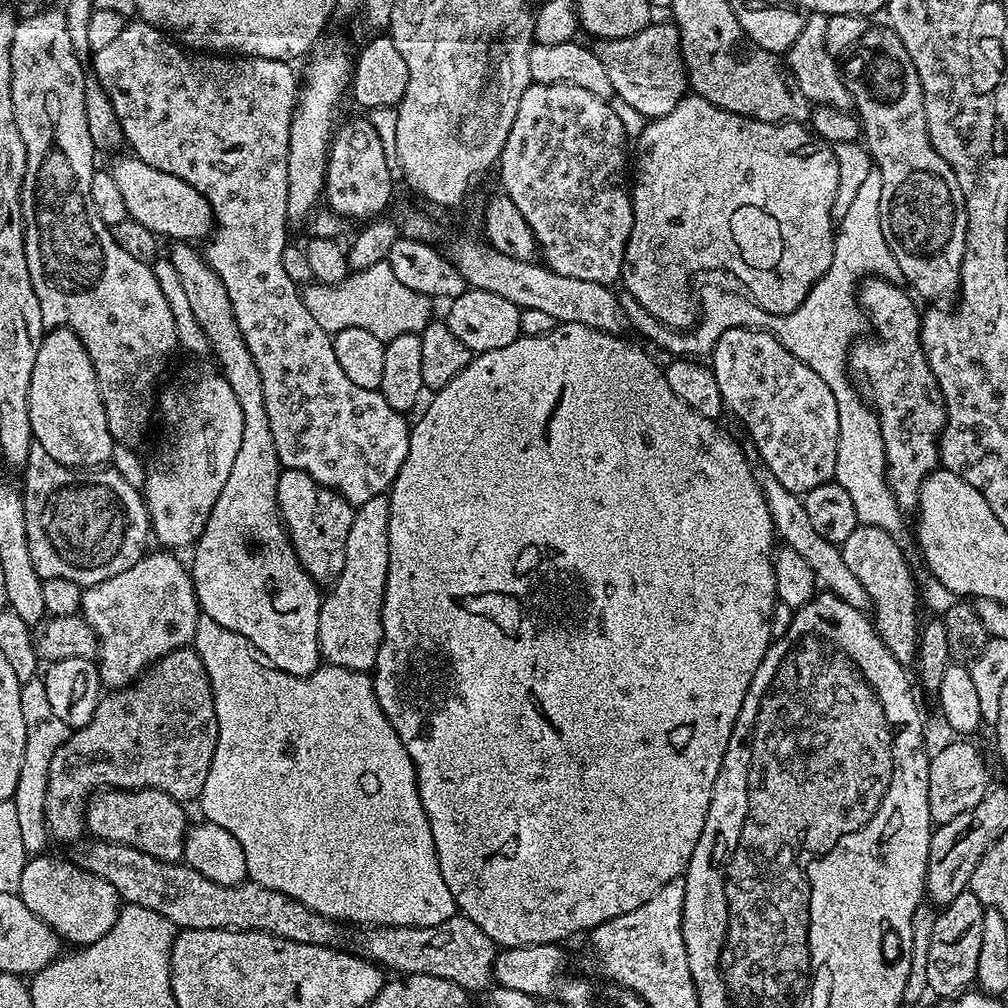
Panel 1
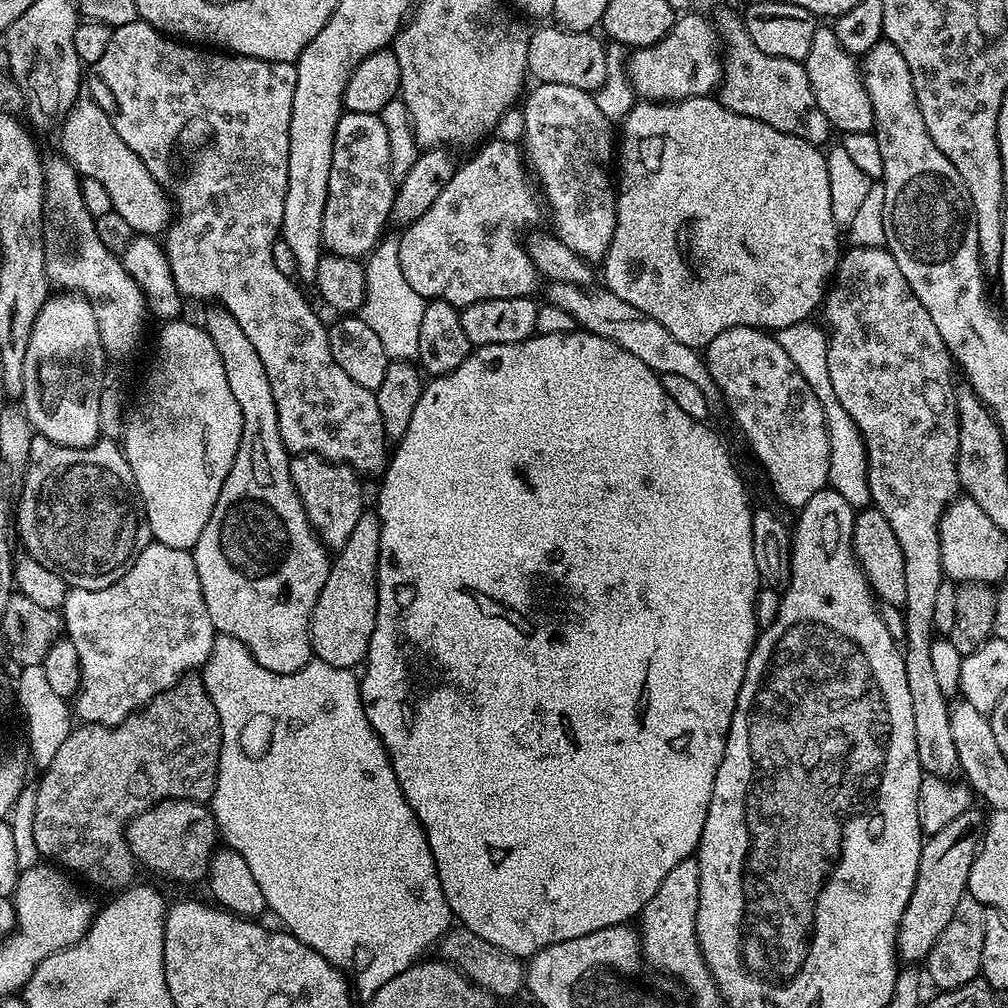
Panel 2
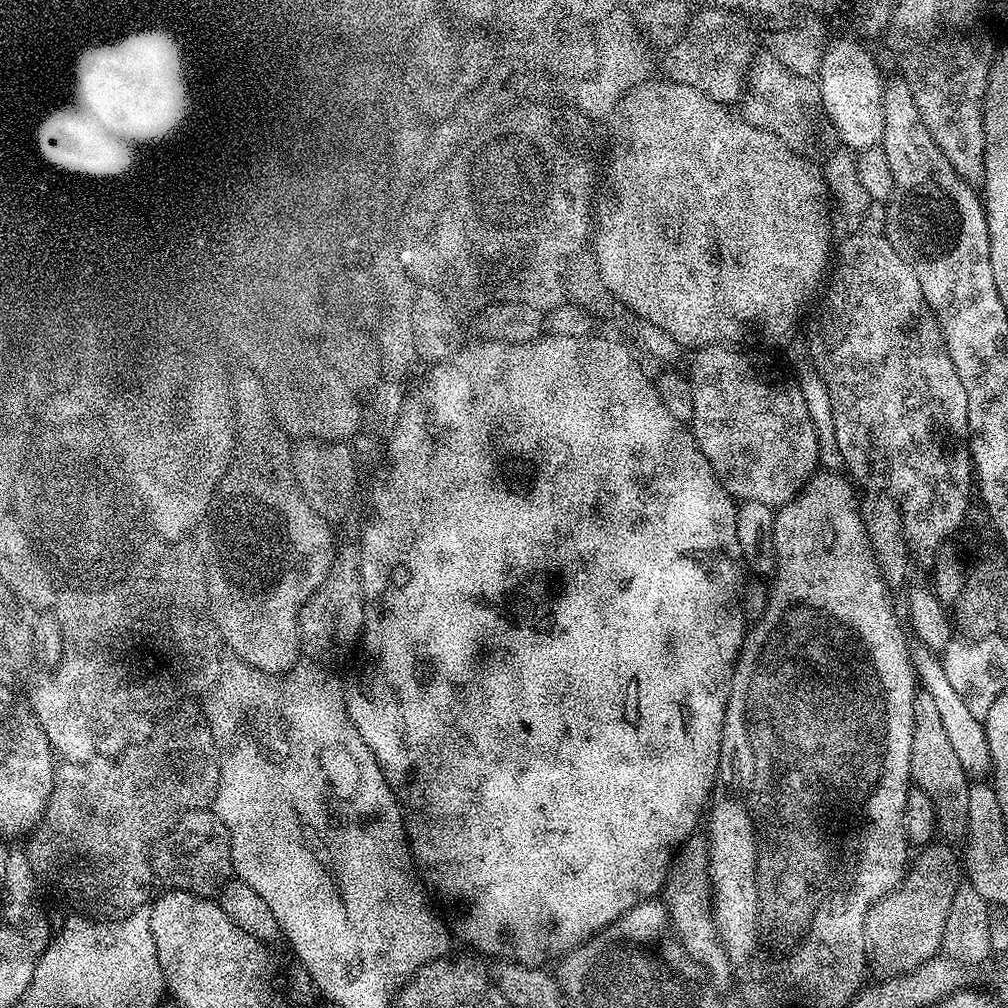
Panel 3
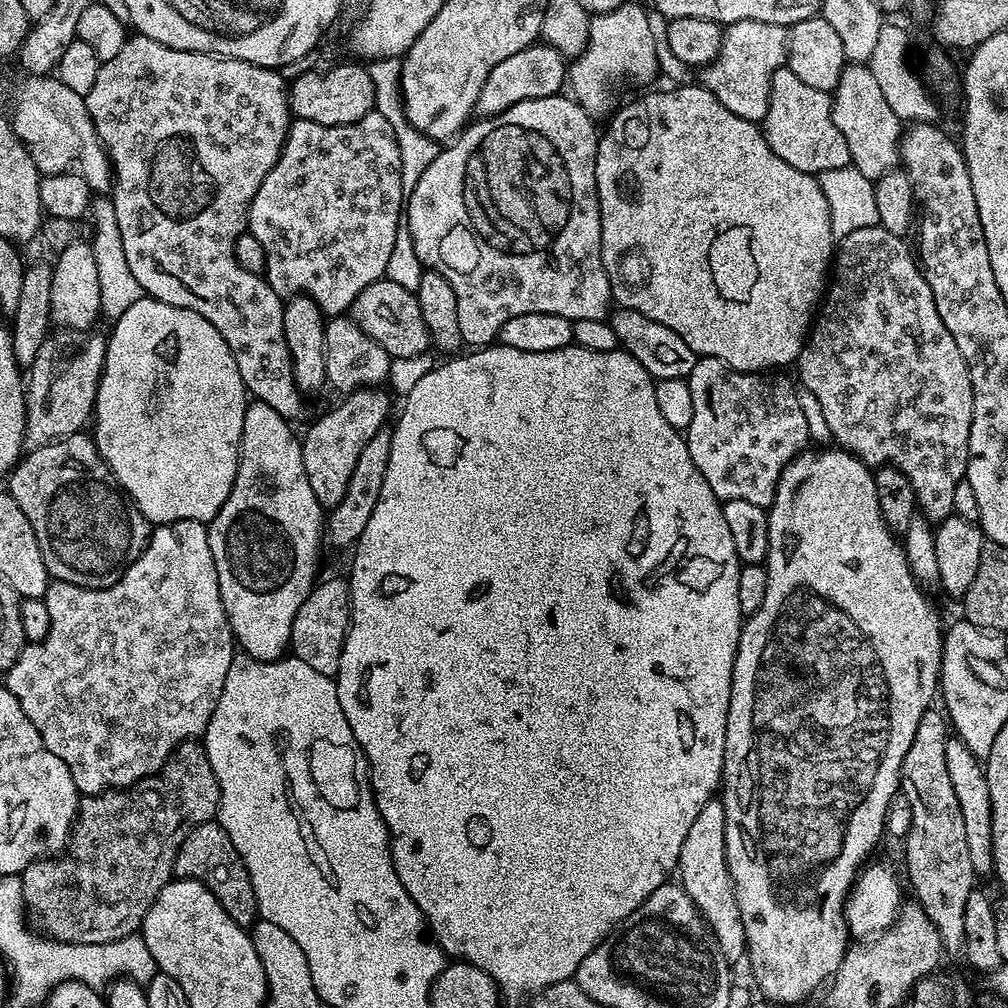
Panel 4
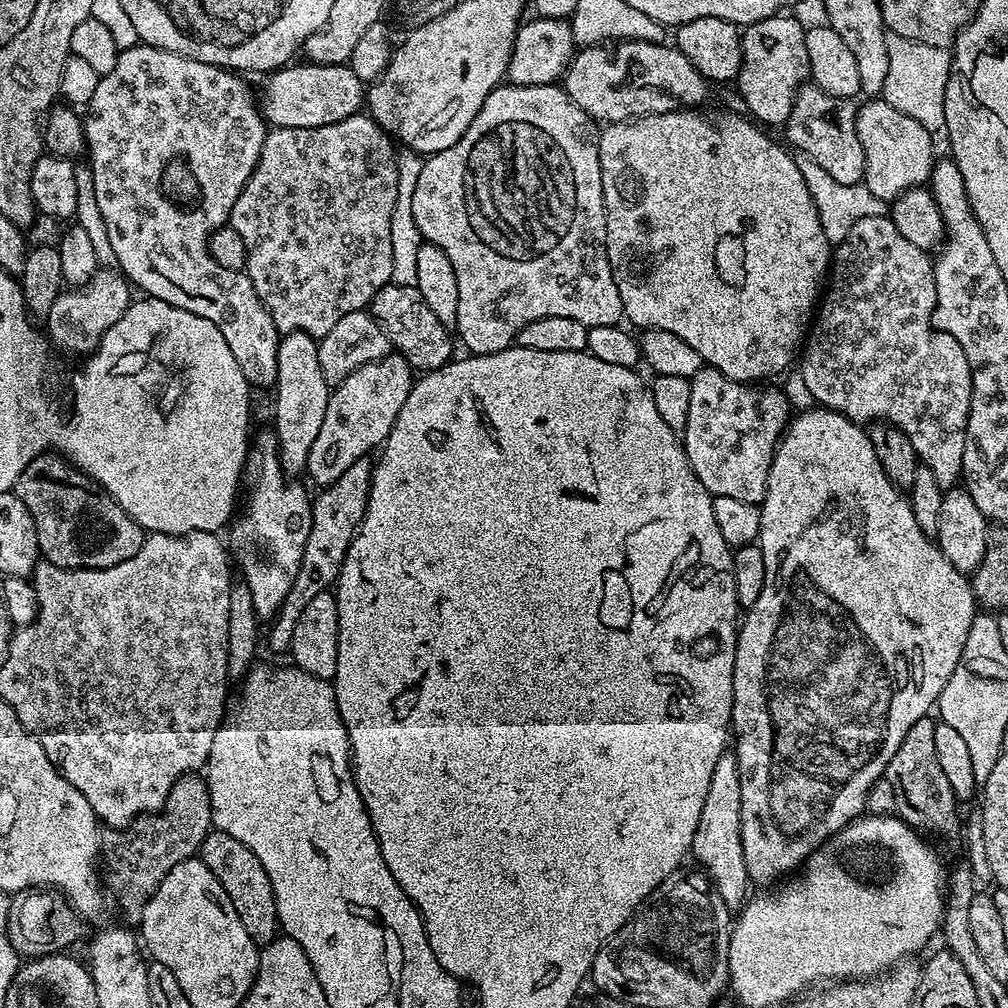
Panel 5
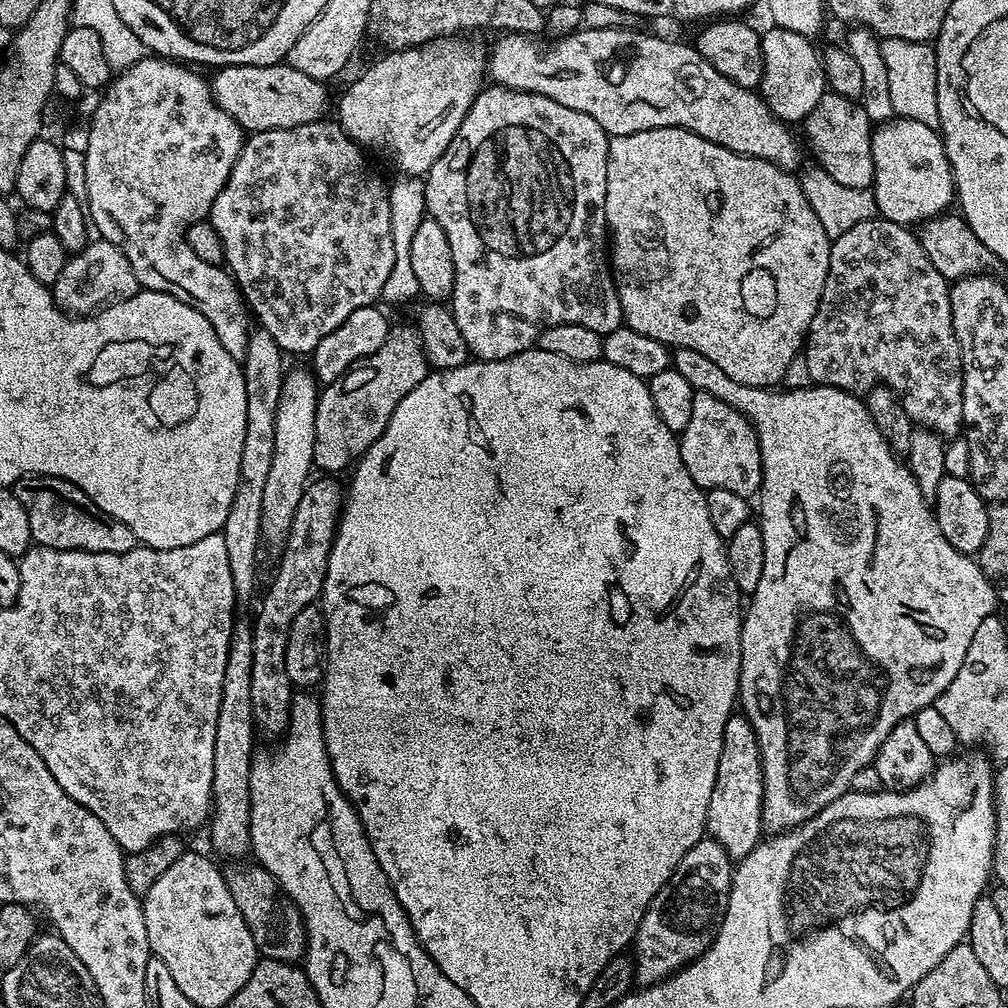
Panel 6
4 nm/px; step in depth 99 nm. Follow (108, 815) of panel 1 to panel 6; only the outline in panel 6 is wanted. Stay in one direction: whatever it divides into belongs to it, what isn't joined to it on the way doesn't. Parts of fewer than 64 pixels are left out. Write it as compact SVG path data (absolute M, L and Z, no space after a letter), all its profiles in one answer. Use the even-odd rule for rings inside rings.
M255 862L236 864L232 869L227 869L224 872L224 880L228 883L230 898L234 898L234 906L238 906L242 918L248 923L257 953L265 960L281 960L287 964L303 961L308 946L308 936L304 933L304 919L297 908L287 903L280 904L280 883Z

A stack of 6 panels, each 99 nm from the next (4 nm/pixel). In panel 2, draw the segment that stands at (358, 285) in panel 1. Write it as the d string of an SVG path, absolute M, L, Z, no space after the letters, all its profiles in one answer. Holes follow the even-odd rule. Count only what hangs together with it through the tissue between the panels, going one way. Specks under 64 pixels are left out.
M385 235L367 257L364 264L366 294L358 315L374 334L378 334L389 361L412 362L418 354L418 333L426 300L414 290L414 286L410 286L410 282L406 282L406 274L402 274L402 262L398 262L399 245L399 235Z

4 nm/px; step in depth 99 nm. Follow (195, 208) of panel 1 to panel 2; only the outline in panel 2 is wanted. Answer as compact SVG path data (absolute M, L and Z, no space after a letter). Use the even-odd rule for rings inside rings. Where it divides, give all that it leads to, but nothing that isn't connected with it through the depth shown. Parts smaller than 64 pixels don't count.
M90 98L77 99L62 121L60 148L65 160L75 166L81 177L102 182L110 194L112 211L130 222L133 233L155 237L167 229L174 216L174 205L167 192L142 166L142 158L118 138L118 130L110 126L110 118Z

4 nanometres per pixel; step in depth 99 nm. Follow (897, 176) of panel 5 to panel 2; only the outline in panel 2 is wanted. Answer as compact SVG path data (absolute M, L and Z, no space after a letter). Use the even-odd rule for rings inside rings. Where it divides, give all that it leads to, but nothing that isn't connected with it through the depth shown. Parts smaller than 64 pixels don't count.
M817 27L814 42L810 44L810 54L802 62L806 74L810 78L810 90L814 92L814 102L818 102L818 110L826 114L829 125L840 134L858 134L872 132L876 119L874 106L870 106L870 94L866 94L866 86L857 57L846 50L838 42L835 27Z

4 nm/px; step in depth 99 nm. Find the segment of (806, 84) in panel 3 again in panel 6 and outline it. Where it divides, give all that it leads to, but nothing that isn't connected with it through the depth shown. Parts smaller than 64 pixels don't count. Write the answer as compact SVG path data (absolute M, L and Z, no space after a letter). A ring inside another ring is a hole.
M831 90L825 91L824 97L818 102L818 106L814 106L814 110L810 110L810 114L802 122L802 129L803 128L805 136L803 136L803 139L806 141L806 144L806 139L808 139L808 144L812 147L813 154L816 155L815 163L823 168L830 178L834 178L835 182L841 183L842 186L852 187L854 190L871 189L872 179L874 178L874 158L872 157L872 134L874 131L874 125L872 121L869 120L866 110L861 106L859 100L851 100L845 96L839 96L837 92Z

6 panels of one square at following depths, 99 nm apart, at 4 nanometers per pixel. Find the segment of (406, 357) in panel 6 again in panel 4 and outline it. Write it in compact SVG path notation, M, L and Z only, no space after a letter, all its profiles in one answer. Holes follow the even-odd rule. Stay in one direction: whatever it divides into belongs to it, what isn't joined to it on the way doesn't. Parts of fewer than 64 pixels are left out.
M373 386L347 393L337 408L318 417L309 426L308 433L303 433L300 449L302 462L306 466L306 478L310 478L314 498L318 498L325 509L335 508L342 500L342 494L346 494L346 486L350 482L350 474L354 474L354 462L358 462L362 454L362 446L366 446L366 442L370 442L370 438L374 438L374 434L385 427L389 393L380 391L384 390Z

